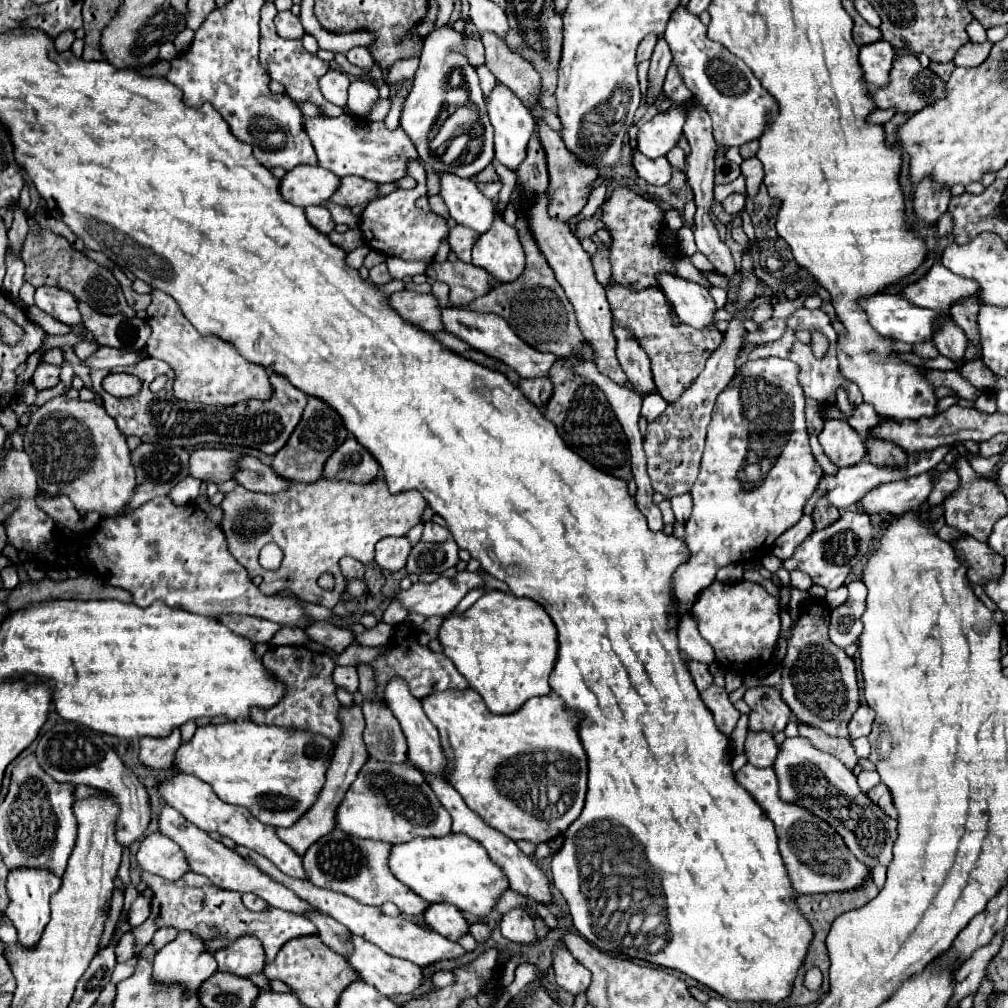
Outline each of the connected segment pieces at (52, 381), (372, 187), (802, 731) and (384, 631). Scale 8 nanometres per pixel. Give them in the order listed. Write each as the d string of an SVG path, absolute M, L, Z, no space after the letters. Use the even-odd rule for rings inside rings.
M39 364L33 378L31 378L31 384L37 392L41 390L47 390L47 388L55 388L59 384L59 374L61 374L61 366L55 366L55 364Z
M345 176L345 178L341 178L339 190L333 194L333 198L329 202L353 208L357 204L367 204L377 198L379 198L377 182L371 182L365 178L355 178L355 176Z
M797 720L797 728L799 728L799 736L807 738L815 748L827 752L827 754L833 754L835 758L839 758L849 770L855 768L857 764L857 756L853 752L853 746L851 746L851 740L849 738L831 738L827 734L823 734L823 730L819 728L813 728L813 726L807 726L803 722Z
M377 622L377 626L357 634L355 642L359 646L385 646L391 640L391 634L393 634L393 626L385 622Z

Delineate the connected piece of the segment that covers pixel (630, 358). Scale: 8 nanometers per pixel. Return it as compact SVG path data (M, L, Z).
M615 324L613 332L617 338L619 364L621 364L623 372L627 374L629 382L633 384L633 388L643 396L655 392L651 364L649 364L649 356L645 354L645 350L639 346L639 342L635 338L631 338L631 334L627 330L619 328L617 324Z

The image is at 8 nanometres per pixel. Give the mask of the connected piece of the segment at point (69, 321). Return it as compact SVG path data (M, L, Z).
M37 288L35 290L35 304L47 312L49 316L53 316L55 320L67 324L67 326L81 326L81 314L79 314L79 302L75 300L75 296L67 290L61 288Z

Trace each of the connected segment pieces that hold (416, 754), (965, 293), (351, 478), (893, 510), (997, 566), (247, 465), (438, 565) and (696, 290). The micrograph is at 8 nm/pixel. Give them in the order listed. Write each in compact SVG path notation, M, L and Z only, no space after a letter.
M393 678L393 682L385 688L385 702L391 708L391 712L395 714L395 718L399 720L399 724L401 724L405 736L407 736L409 762L415 768L419 768L423 774L447 778L447 758L443 758L443 748L441 748L441 742L439 742L439 732L429 722L429 718L425 716L425 712L421 708L421 702L413 698L413 694L407 690L407 684L401 678Z
M935 264L931 272L927 272L919 282L909 284L903 290L903 296L917 306L931 310L951 310L953 304L963 302L967 298L979 300L979 284L953 274L943 264Z
M347 438L327 460L323 478L331 480L345 480L355 484L373 482L379 476L379 466L375 458L355 440Z
M925 472L907 480L877 486L861 500L863 508L869 514L903 514L911 508L917 510L927 500L933 488L933 478L933 472Z
M965 536L963 540L953 542L955 550L961 554L965 562L969 562L969 580L973 584L983 586L987 578L995 578L999 570L1003 570L1003 556L995 554L985 542L977 542L971 536Z
M243 456L237 462L237 472L233 474L233 480L249 492L263 492L263 494L275 494L291 486L291 482L287 480L283 482L283 478L279 478L271 466L261 464L253 456Z
M449 538L439 544L429 544L429 542L419 542L413 546L405 570L409 574L443 574L447 568L455 568L459 562L459 548L457 544Z
M659 274L659 284L665 296L673 302L675 312L683 324L701 330L715 324L717 306L707 288L671 274Z

